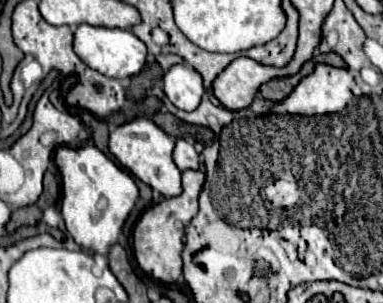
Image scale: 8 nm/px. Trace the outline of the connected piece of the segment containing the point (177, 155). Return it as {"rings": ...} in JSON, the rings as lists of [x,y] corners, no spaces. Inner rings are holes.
{"rings":[[[178,138],[178,140],[176,140],[172,158],[174,158],[174,164],[176,164],[180,170],[200,168],[200,160],[198,160],[196,148],[194,148],[188,140],[184,140],[184,138]]]}

